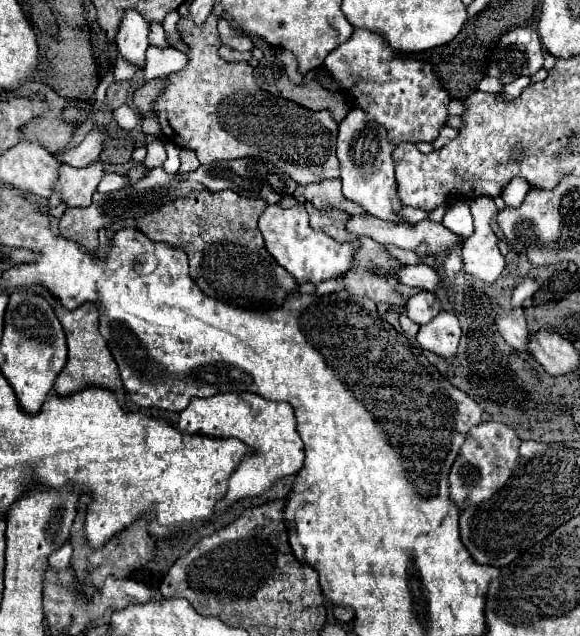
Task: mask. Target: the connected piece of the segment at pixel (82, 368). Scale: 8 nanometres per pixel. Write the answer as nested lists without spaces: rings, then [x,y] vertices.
[[[55,298],[55,314],[57,314],[59,322],[63,324],[63,330],[67,336],[67,348],[69,348],[67,364],[55,380],[55,392],[57,394],[73,394],[75,390],[81,390],[83,386],[95,384],[95,386],[109,388],[117,396],[119,402],[125,402],[125,390],[123,390],[123,384],[119,378],[117,364],[113,360],[103,336],[99,334],[99,310],[97,310],[97,306],[93,302],[87,302],[75,310],[67,310]]]

